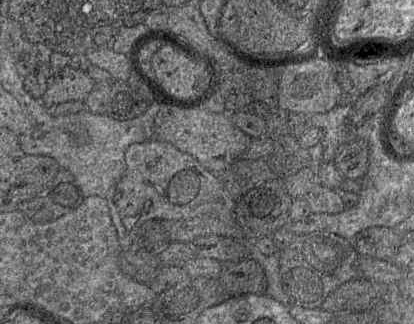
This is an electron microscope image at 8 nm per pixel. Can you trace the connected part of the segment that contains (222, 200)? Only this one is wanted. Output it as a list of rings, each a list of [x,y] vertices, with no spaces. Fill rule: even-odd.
[[[152,138],[131,144],[125,152],[125,162],[126,170],[122,178],[105,198],[121,251],[138,242],[139,230],[149,220],[189,220],[206,214],[233,215],[235,202],[222,185],[220,175],[209,172],[192,156],[168,142]]]

